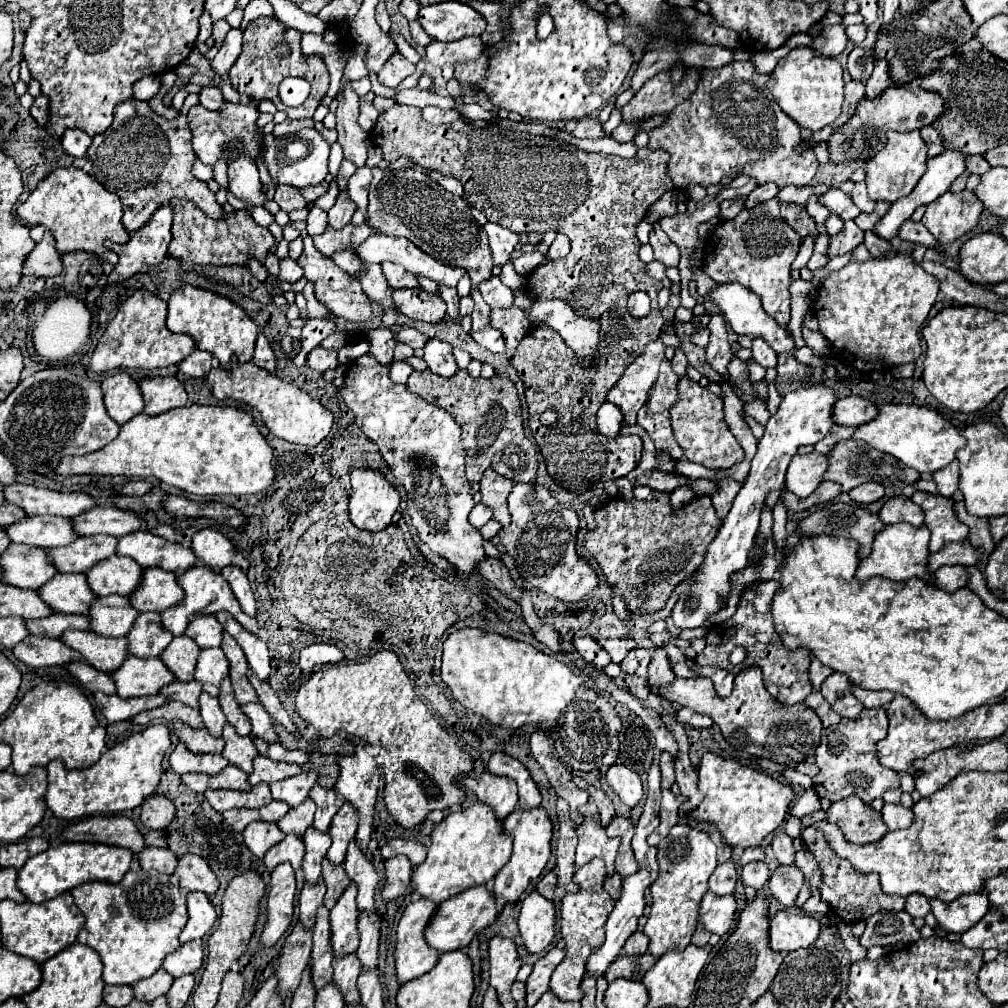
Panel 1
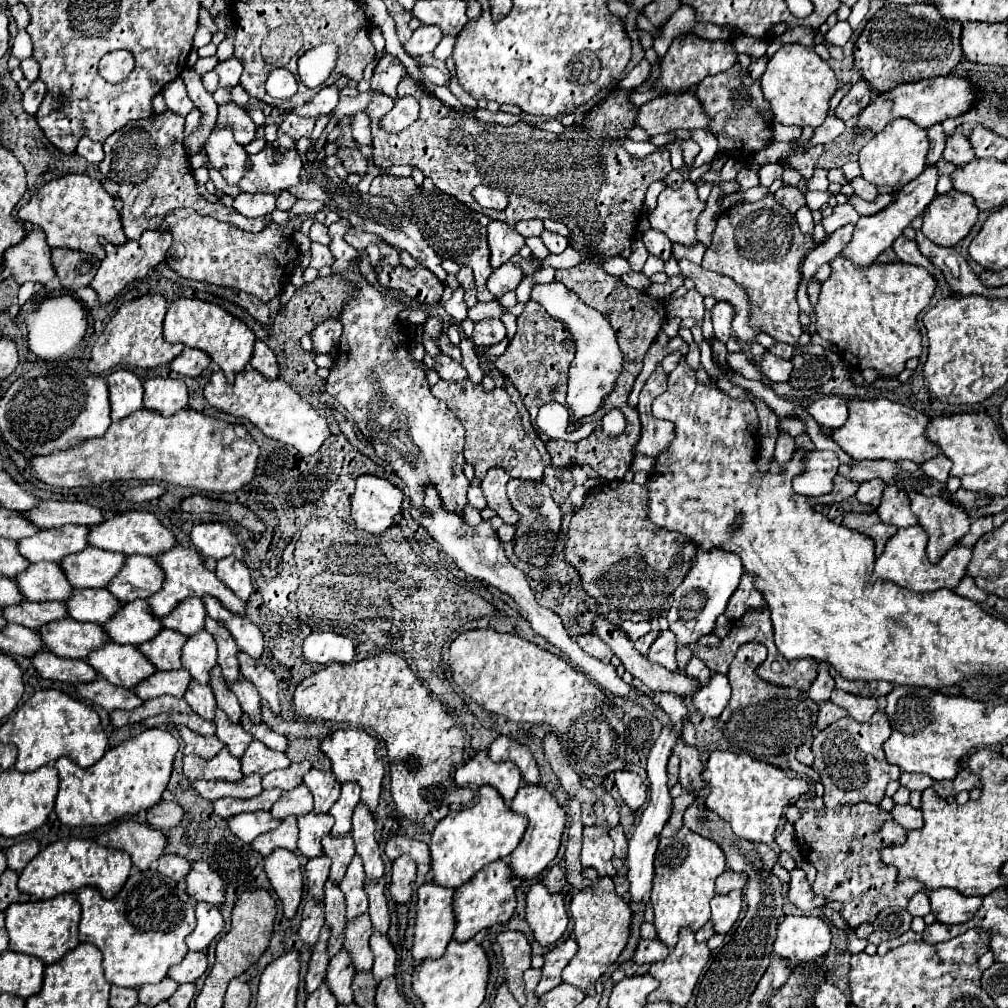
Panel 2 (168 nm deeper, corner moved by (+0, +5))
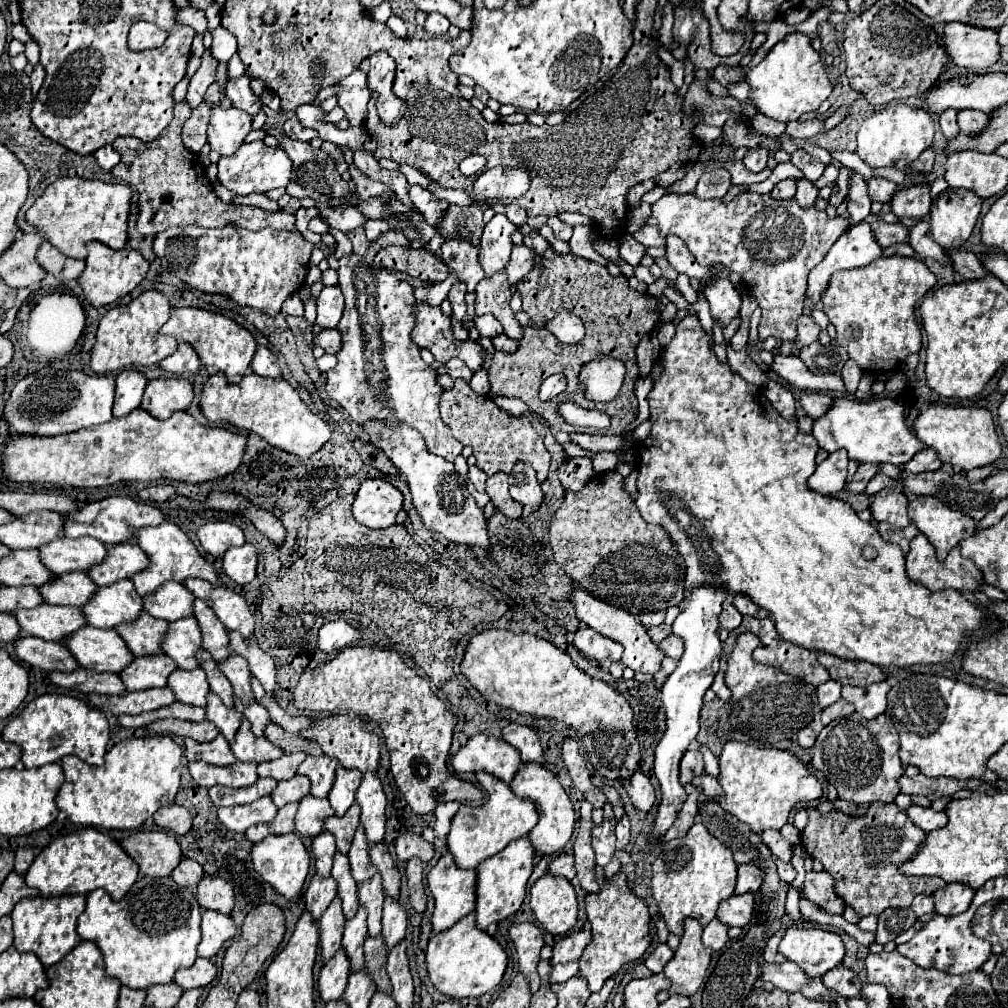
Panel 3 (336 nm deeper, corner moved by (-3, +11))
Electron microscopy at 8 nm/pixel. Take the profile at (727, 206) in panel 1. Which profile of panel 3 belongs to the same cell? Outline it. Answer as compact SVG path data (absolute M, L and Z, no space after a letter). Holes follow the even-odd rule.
M758 147L744 157L744 165L752 173L760 173L766 167L766 161L768 161L768 149L764 147Z

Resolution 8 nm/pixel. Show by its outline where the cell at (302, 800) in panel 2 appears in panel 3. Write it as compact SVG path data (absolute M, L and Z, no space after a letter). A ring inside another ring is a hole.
M296 775L290 781L282 781L278 783L278 787L274 789L274 793L270 795L276 807L284 807L288 803L298 803L302 801L306 795L310 795L310 779Z

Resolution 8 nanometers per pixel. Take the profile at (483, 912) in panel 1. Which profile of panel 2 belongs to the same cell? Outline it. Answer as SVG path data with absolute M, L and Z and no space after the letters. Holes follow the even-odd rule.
M499 859L499 863L489 863L483 867L483 871L477 871L463 887L457 887L455 891L455 933L453 939L469 941L473 939L481 929L489 929L497 923L507 923L517 907L515 887L513 887L513 875L509 869L507 859Z

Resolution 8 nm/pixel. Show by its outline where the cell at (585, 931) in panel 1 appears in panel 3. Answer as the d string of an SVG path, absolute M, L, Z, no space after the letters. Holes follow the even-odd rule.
M618 873L610 881L606 881L600 893L590 893L584 899L586 917L592 927L592 941L590 945L586 945L580 957L580 975L588 981L590 991L600 991L602 983L608 977L612 977L624 963L640 959L650 945L648 907L628 889L624 879L626 877Z

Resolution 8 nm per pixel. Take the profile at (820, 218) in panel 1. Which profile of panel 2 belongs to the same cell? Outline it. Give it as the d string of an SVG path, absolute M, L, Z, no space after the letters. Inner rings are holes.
M815 145L815 147L809 147L805 151L793 153L793 155L785 157L785 159L779 159L779 163L789 163L793 169L797 169L801 173L803 179L811 179L815 161L817 161L817 157L821 153L823 153L823 145Z

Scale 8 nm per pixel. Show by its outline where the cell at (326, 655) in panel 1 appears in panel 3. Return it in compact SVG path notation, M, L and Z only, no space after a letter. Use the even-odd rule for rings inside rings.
M338 619L326 623L318 631L318 649L324 653L338 653L360 641L360 633L346 621Z

